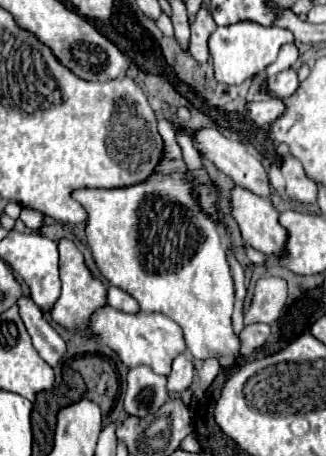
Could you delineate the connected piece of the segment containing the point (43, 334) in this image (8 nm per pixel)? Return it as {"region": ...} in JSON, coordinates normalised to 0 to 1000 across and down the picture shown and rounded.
{"region":[[[64,651],[64,660],[52,660],[52,669],[58,669],[64,700],[71,700],[71,708],[101,743],[101,761],[144,792],[144,798],[166,807],[199,774],[199,748],[132,700],[126,678],[95,656]]]}

